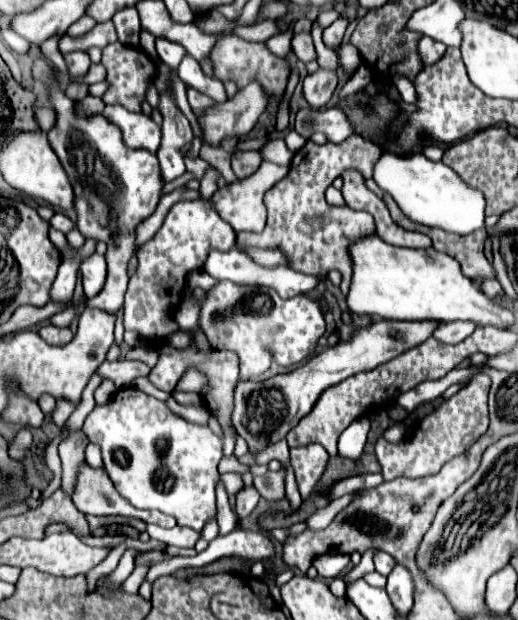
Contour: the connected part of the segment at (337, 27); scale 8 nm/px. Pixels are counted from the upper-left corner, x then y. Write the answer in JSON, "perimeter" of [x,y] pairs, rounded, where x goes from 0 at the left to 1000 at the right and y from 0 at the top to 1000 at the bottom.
{"perimeter":[[[654,29],[635,45],[627,45],[624,48],[624,68],[627,68],[627,74],[635,74],[635,77],[651,74],[662,65],[662,55],[666,55],[670,42],[674,42],[674,32],[670,29]]]}

